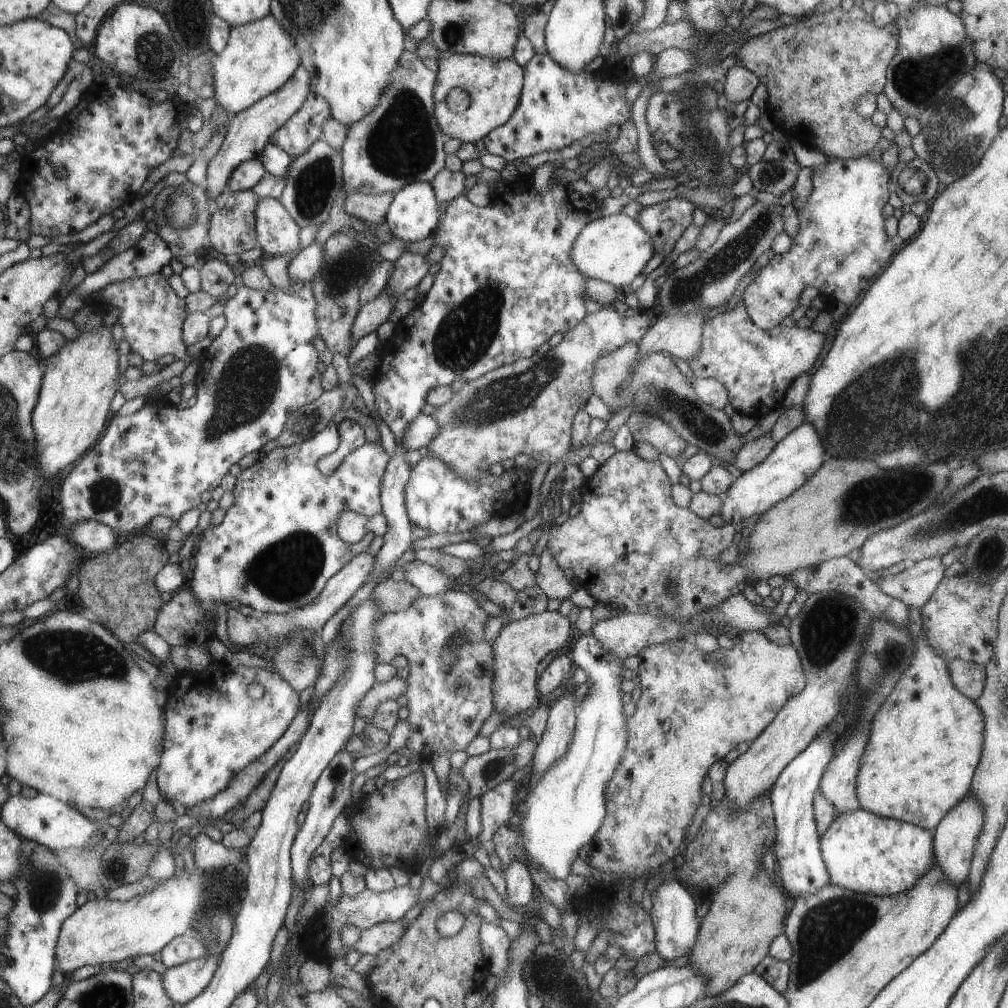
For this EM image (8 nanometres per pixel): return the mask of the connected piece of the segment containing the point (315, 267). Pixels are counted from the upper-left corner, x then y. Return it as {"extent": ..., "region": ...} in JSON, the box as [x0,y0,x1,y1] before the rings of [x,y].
{"extent":[288,241,325,281],"region":[[[314,241],[310,246],[296,254],[288,266],[291,279],[312,281],[324,268],[325,244]]]}

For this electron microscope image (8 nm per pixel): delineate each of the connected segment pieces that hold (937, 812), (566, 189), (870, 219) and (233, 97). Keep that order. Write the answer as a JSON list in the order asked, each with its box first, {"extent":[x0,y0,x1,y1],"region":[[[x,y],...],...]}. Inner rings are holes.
[{"extent":[857,635,985,832],"region":[[[920,635],[916,643],[913,644],[913,659],[909,668],[902,672],[901,679],[898,680],[893,692],[882,702],[870,724],[872,725],[871,736],[861,760],[860,774],[857,777],[857,800],[861,804],[861,809],[882,817],[905,821],[934,832],[938,824],[967,796],[969,789],[972,787],[973,777],[976,775],[978,764],[981,761],[981,753],[985,747],[985,714],[983,710],[973,699],[965,696],[953,684],[950,661],[938,653],[924,635]]]},{"extent":[367,177,603,582],"region":[[[531,177],[525,178],[524,184],[523,191],[496,194],[486,207],[475,206],[466,195],[459,195],[449,202],[435,240],[436,245],[446,249],[440,271],[421,305],[396,324],[395,334],[381,354],[382,364],[371,381],[376,409],[394,434],[396,452],[392,454],[381,481],[382,514],[388,522],[388,533],[383,536],[384,546],[376,554],[375,568],[367,582],[384,576],[386,570],[412,548],[412,528],[405,504],[405,487],[411,468],[405,458],[408,450],[404,438],[411,423],[422,414],[429,393],[442,385],[472,381],[490,370],[531,358],[532,352],[536,354],[538,346],[547,342],[552,334],[570,331],[587,316],[584,304],[590,279],[573,263],[571,250],[582,230],[603,217],[603,200],[594,195],[584,198],[570,180],[552,177],[542,190],[533,188]]]},{"extent":[743,155,900,330],"region":[[[867,155],[842,162],[828,161],[812,167],[812,180],[814,181],[812,194],[806,206],[798,210],[800,230],[796,238],[792,239],[791,250],[785,254],[772,254],[769,265],[762,268],[743,293],[744,305],[757,328],[769,330],[778,327],[800,305],[801,293],[809,286],[818,288],[820,295],[828,300],[830,298],[842,300],[846,306],[852,306],[862,294],[860,290],[868,290],[870,284],[874,282],[874,276],[884,266],[888,266],[892,254],[895,254],[892,248],[895,247],[896,250],[896,246],[900,246],[900,244],[884,244],[886,234],[884,234],[882,208],[890,198],[890,174],[882,162]]]},{"extent":[212,13,301,116],"region":[[[272,13],[258,21],[232,25],[229,37],[226,49],[212,60],[214,98],[234,116],[283,87],[301,66],[301,52],[293,36]]]}]

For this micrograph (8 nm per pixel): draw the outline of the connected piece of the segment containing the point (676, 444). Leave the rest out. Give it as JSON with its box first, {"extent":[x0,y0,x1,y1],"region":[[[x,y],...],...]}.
{"extent":[625,413,688,459],"region":[[[632,413],[625,423],[635,443],[652,444],[660,453],[672,459],[680,458],[688,444],[672,428],[658,418],[645,413]]]}

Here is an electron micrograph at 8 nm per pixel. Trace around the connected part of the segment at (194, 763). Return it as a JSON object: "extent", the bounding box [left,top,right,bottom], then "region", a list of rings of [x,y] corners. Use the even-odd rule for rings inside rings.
{"extent":[157,660,300,807],"region":[[[212,660],[203,672],[181,672],[165,699],[171,717],[167,731],[171,746],[166,747],[165,756],[157,769],[157,786],[164,795],[161,800],[196,807],[226,791],[247,765],[258,761],[292,726],[300,712],[299,701],[299,693],[276,671],[269,672],[244,665],[229,670],[226,665]],[[254,682],[265,689],[264,696],[257,700],[250,699],[247,694],[248,686]]]}

